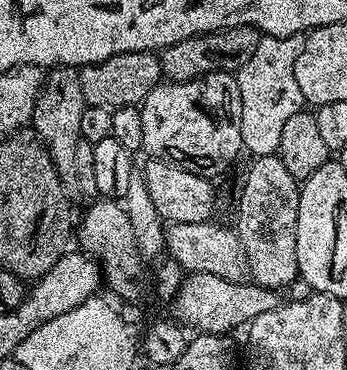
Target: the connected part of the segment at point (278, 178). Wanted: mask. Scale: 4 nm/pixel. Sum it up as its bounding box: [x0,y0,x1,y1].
[235,156,301,291]

